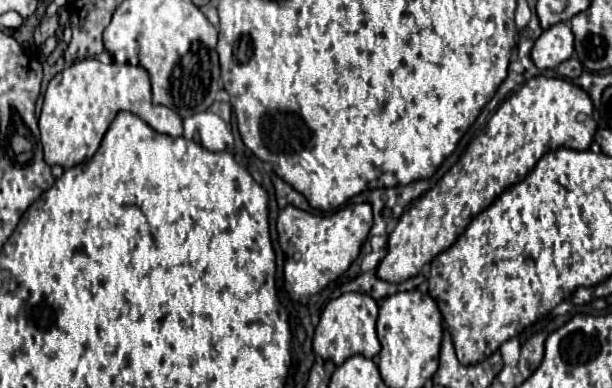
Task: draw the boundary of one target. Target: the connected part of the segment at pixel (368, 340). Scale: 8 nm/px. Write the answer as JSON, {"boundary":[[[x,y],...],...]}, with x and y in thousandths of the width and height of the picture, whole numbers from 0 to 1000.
{"boundary":[[[572,753],[559,758],[549,773],[539,773],[523,814],[523,835],[515,848],[511,905],[529,928],[542,928],[546,938],[559,938],[569,918],[588,912],[595,923],[611,923],[621,907],[621,881],[614,866],[614,820],[618,784],[608,763]]]}

